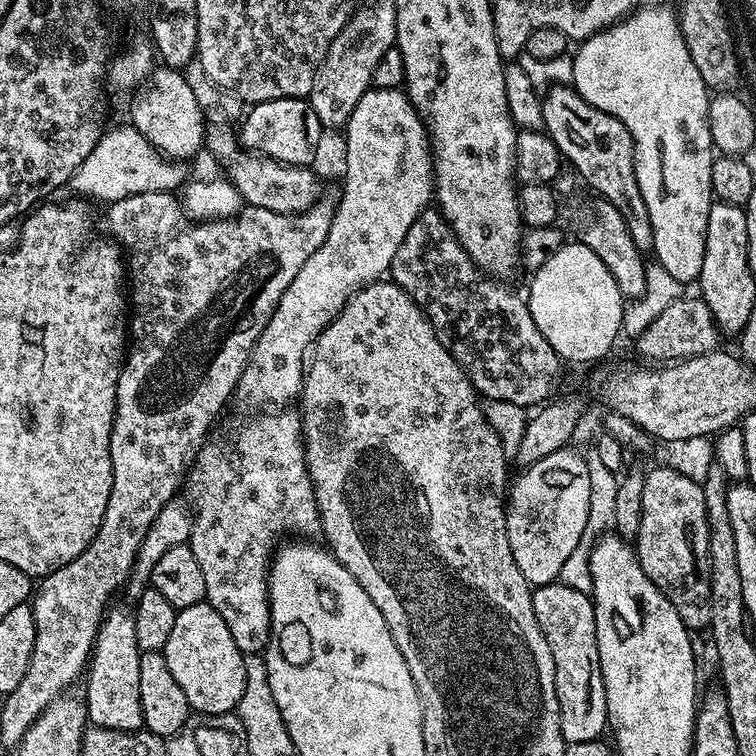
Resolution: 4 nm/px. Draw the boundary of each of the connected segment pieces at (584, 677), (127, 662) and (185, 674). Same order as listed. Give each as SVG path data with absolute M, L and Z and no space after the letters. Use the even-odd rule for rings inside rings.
M553 582L533 587L532 605L538 618L538 626L546 642L550 642L550 654L554 654L560 733L565 745L601 739L608 728L608 707L598 658L598 638L591 595Z
M109 607L105 611L100 628L96 631L96 643L86 665L88 689L82 692L88 707L89 721L97 728L138 732L144 728L142 698L138 694L138 662L140 661L138 638L134 638L134 618L129 609Z
M207 602L194 606L186 606L177 611L174 618L174 631L163 650L166 666L170 666L170 674L182 686L182 694L186 694L186 702L193 713L206 716L223 716L231 713L238 706L242 698L242 690L246 690L246 666L244 665L245 653L234 646L234 637L230 634L230 626Z

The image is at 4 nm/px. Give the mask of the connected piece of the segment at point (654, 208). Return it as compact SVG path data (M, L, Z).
M656 4L653 8L641 6L635 12L624 17L623 20L615 23L610 28L605 28L603 32L595 32L579 45L576 57L572 60L572 80L571 87L576 89L576 93L586 102L590 102L592 108L602 110L614 118L618 118L630 130L632 135L632 145L636 151L636 177L638 178L638 190L646 202L646 210L650 214L652 223L652 247L651 251L656 252L655 263L665 268L666 273L677 279L684 286L699 281L702 270L702 254L706 250L706 218L710 214L710 206L714 203L712 194L712 162L714 159L714 145L710 126L708 125L708 101L710 90L702 82L702 74L698 74L698 66L694 66L694 58L690 58L690 50L686 50L686 42L682 38L680 22L675 11L672 12L662 5Z

